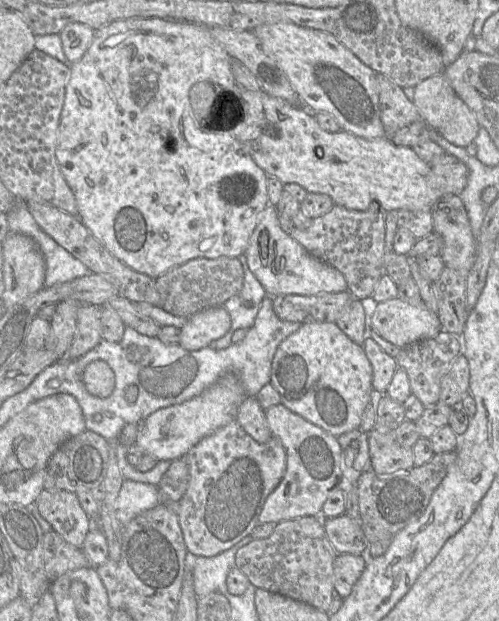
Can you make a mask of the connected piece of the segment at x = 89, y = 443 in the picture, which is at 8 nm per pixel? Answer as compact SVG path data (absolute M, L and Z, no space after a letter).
M87 429L63 442L51 456L44 479L44 490L67 490L73 493L83 488L93 488L103 482L111 442Z

